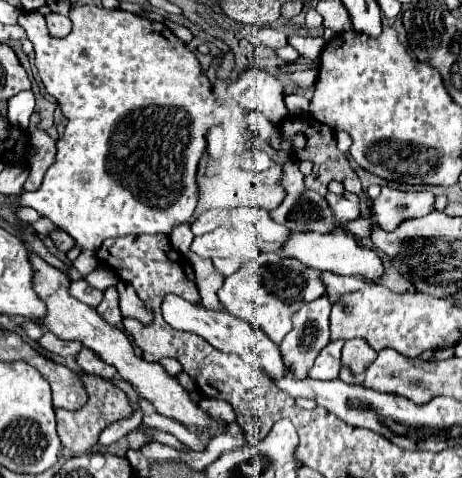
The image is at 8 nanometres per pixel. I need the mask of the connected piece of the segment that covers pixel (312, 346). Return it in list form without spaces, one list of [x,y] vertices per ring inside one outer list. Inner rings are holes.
[[[326,296],[304,304],[304,308],[294,316],[294,328],[280,344],[284,366],[294,374],[294,378],[308,378],[316,354],[330,342],[328,316],[330,306]]]

